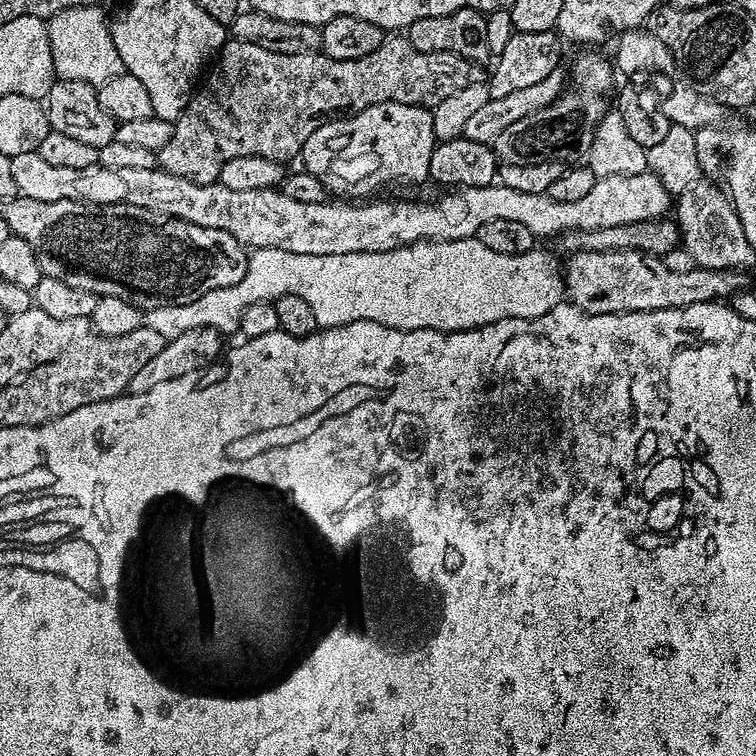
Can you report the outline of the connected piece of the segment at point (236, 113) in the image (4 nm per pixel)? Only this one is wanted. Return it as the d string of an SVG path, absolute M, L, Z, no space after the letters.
M404 34L389 35L382 46L366 54L366 58L349 60L335 60L322 50L302 54L274 54L274 50L254 46L254 42L228 38L220 47L210 71L193 91L188 105L173 123L170 142L162 146L158 164L163 171L178 178L199 184L214 184L219 181L222 166L226 166L230 158L246 158L246 154L254 154L281 162L289 162L295 156L297 159L304 151L306 138L310 138L318 126L333 118L361 112L382 102L417 104L431 110L457 90L466 90L466 86L471 84L483 84L485 80L486 72L481 65L473 64L458 54L414 50Z

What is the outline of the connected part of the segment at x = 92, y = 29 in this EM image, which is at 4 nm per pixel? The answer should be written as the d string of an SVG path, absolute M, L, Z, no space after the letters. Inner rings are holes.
M86 2L82 6L64 8L46 20L53 70L62 80L81 80L93 86L105 84L110 78L123 74L124 63L112 41L109 21L98 5Z

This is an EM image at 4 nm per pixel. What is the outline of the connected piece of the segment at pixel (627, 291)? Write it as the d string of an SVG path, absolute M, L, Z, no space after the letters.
M638 250L574 252L567 259L568 264L566 260L562 268L566 296L583 312L618 314L685 308L731 298L749 287L747 271L738 268L714 270L695 267L686 270L686 274L678 274L678 270L670 270L670 266L666 266L663 258Z

